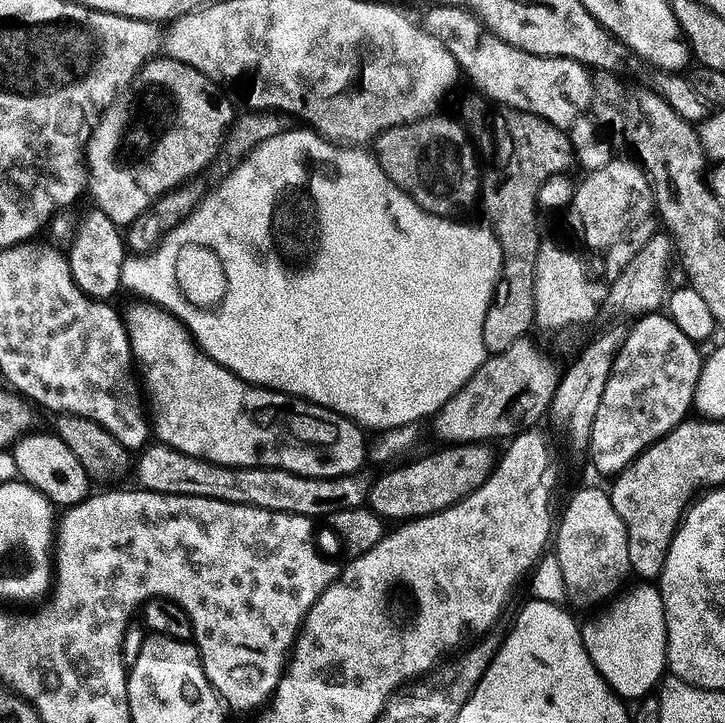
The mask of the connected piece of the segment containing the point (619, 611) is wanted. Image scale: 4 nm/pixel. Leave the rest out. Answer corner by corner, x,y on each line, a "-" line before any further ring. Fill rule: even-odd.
644,582
639,586
641,588
636,588
633,592
625,591
623,595
612,604
617,603
609,612
602,613
597,620
590,621
588,625
585,623
582,628
584,645
590,654
590,658
594,662
594,666
600,671
601,678
603,678
603,680
616,691
617,696
625,702
640,700
643,696
650,695
651,692
653,695
665,679
666,669
669,667
667,654
667,622
663,594
660,593
659,587
653,586
651,583

